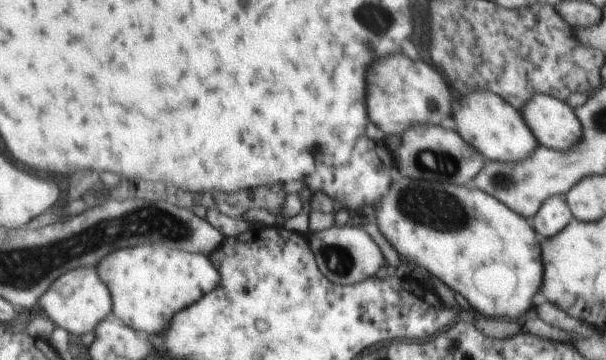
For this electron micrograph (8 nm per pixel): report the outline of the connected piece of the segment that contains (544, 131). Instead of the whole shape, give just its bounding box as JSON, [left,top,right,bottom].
[519,95,582,151]

